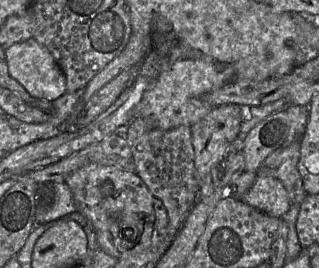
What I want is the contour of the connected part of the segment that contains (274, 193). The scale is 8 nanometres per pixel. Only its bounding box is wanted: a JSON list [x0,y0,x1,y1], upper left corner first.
[241,174,291,218]

